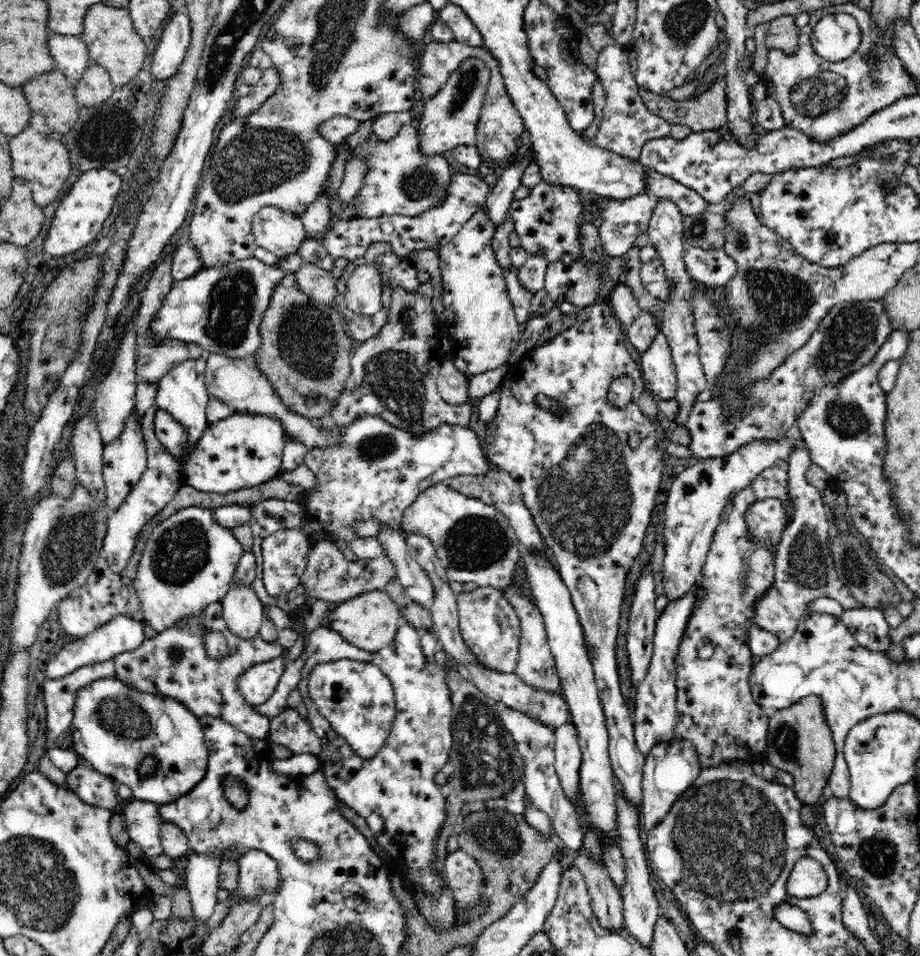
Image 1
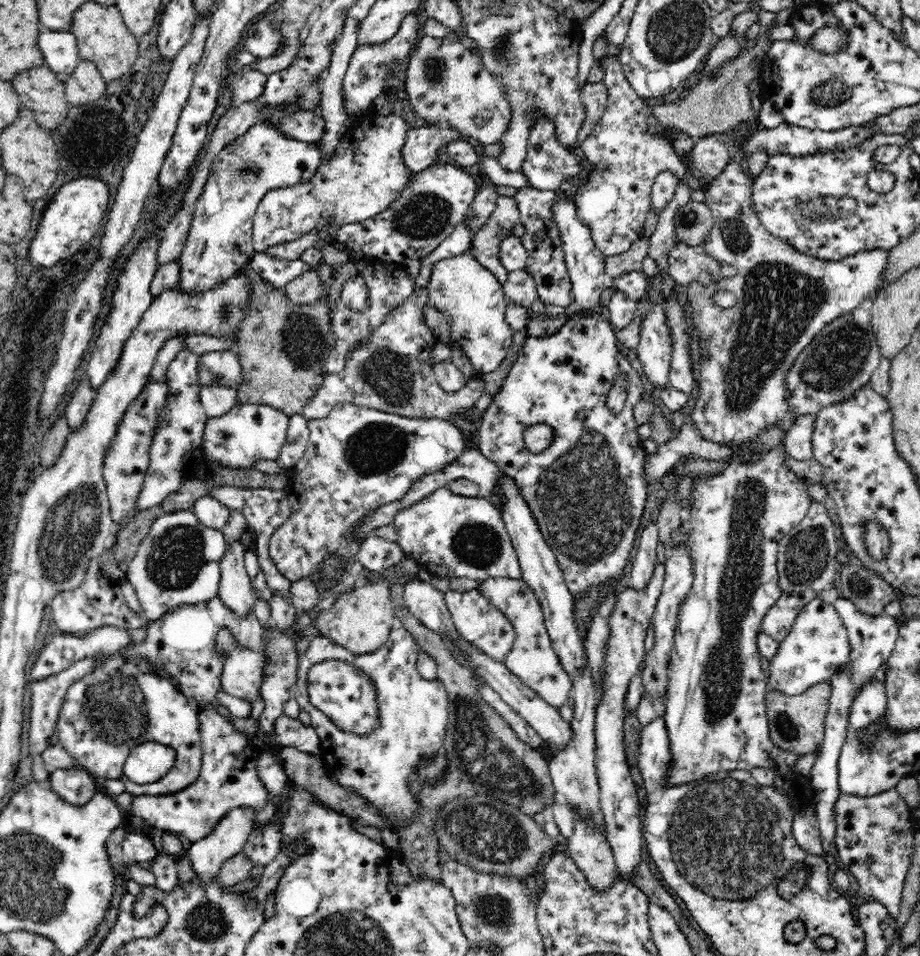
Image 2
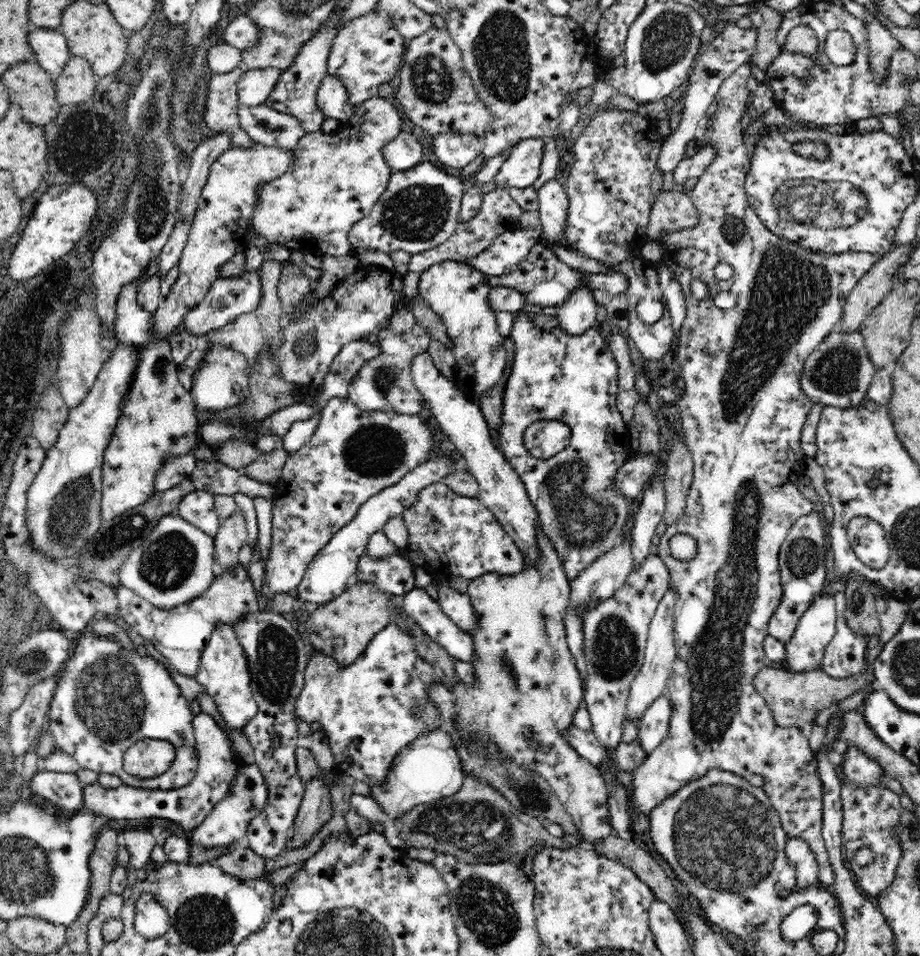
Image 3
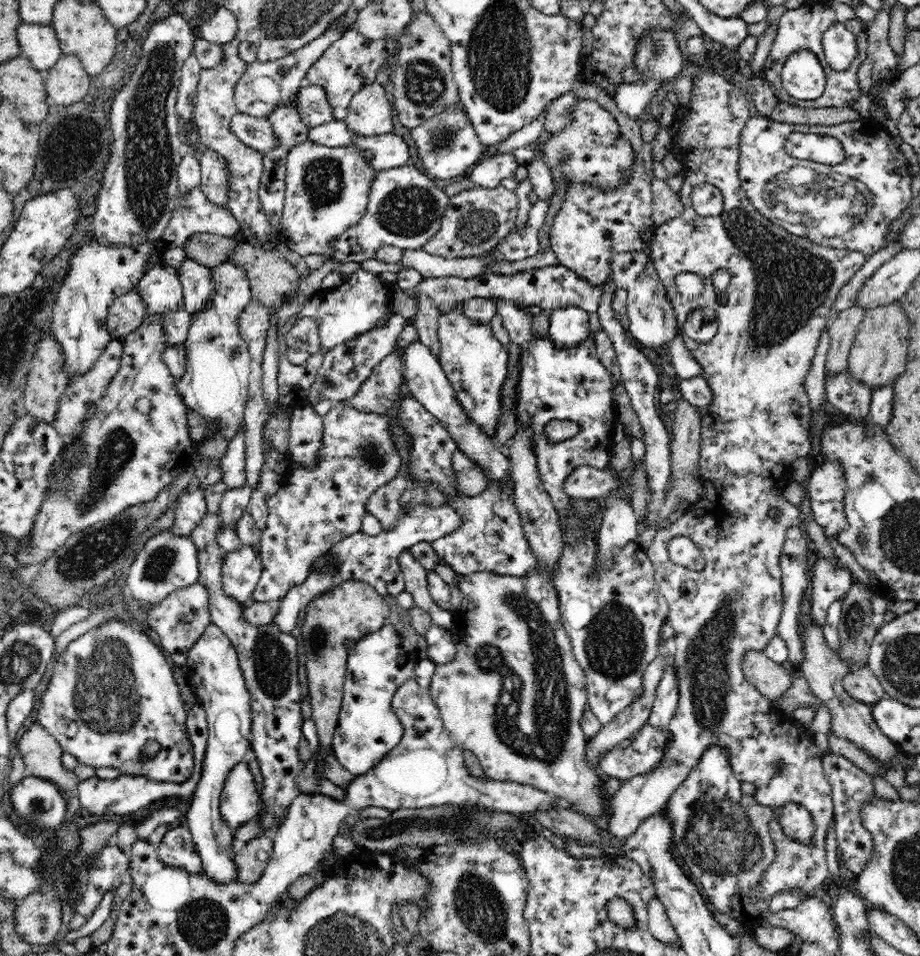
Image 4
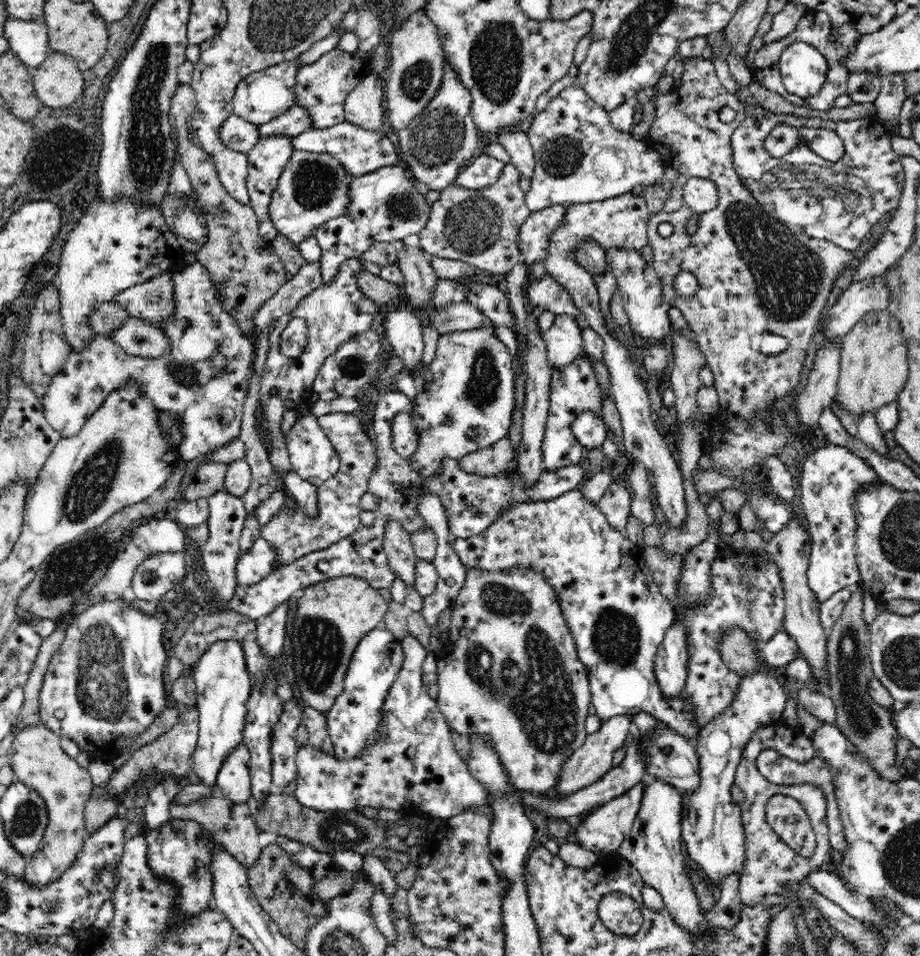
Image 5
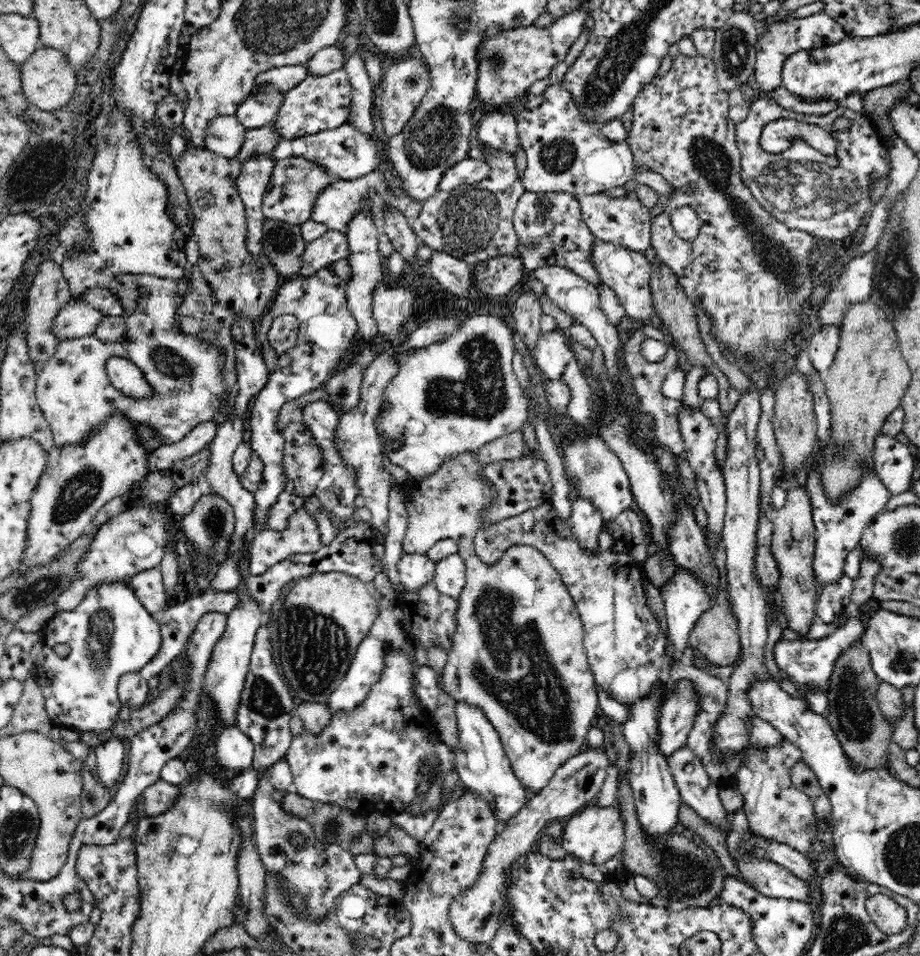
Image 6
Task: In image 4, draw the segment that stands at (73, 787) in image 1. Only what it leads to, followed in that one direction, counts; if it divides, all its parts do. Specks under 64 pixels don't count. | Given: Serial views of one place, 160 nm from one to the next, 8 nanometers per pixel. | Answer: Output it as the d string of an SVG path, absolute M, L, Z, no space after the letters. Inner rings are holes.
M24 777L10 789L10 798L20 816L44 828L55 829L65 819L65 802L53 784L40 777Z

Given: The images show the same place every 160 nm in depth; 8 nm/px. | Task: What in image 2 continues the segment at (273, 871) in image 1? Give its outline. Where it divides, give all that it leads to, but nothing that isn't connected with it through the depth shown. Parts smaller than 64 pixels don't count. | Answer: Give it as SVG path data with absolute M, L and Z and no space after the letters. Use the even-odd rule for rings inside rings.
M276 821L260 829L254 828L244 845L243 854L252 865L266 867L282 851L282 838L280 825Z

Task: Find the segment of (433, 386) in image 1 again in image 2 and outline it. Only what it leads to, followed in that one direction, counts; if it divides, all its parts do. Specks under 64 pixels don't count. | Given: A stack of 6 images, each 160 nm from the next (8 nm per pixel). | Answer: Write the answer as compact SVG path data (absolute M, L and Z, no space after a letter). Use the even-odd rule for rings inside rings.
M464 220L454 228L454 232L448 238L444 238L438 244L436 250L419 259L420 274L416 274L414 278L412 294L387 314L384 322L368 339L357 345L350 360L345 361L342 372L325 376L317 394L298 412L304 420L325 418L334 407L342 403L407 418L440 418L446 421L452 419L460 408L475 406L479 398L485 394L485 385L481 378L468 378L466 385L456 393L440 389L433 372L436 363L430 360L438 340L423 322L423 308L429 303L427 285L433 266L441 259L469 251L473 237L474 233Z

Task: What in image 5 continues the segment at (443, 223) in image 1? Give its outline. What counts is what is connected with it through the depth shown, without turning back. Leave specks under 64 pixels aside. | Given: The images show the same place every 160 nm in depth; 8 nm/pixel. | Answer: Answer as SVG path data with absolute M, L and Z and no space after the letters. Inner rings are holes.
M387 166L353 177L348 186L345 213L326 219L314 234L322 251L319 267L323 282L333 279L340 262L348 258L358 259L374 242L396 245L410 234L420 234L428 218L430 206L425 194L414 189L412 179L408 178L404 166Z

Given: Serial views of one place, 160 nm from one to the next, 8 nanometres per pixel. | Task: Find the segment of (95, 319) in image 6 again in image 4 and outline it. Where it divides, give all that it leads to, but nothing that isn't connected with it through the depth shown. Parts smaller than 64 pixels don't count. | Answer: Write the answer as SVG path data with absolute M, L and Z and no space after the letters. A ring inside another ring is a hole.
M136 288L113 300L108 308L106 329L113 339L125 339L143 321L145 302L136 294Z

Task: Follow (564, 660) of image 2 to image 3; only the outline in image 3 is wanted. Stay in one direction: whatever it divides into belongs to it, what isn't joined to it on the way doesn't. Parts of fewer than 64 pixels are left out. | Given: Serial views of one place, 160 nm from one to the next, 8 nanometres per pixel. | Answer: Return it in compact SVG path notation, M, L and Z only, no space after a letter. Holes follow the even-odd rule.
M428 352L418 354L411 365L413 385L421 394L421 399L428 402L438 428L454 442L462 458L468 462L468 471L475 477L479 485L479 498L502 523L507 533L519 545L519 549L526 557L526 566L537 556L536 550L536 511L530 502L522 479L514 470L506 455L499 449L492 438L484 414L475 402L446 379L434 365L432 356Z

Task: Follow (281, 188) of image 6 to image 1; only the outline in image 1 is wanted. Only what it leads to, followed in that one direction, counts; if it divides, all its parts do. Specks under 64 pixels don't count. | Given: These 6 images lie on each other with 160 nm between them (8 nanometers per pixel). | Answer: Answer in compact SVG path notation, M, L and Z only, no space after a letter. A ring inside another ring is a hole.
M404 124L398 134L386 142L379 142L375 134L370 134L364 144L351 151L369 163L364 182L353 201L353 216L357 217L409 216L424 211L441 201L449 176L453 174L446 158L424 158L417 148L417 129L412 124ZM262 207L255 214L251 229L257 246L268 249L277 257L285 257L286 255L296 253L303 241L307 239L301 217L296 215L296 213L290 213L290 211L283 210L282 207Z

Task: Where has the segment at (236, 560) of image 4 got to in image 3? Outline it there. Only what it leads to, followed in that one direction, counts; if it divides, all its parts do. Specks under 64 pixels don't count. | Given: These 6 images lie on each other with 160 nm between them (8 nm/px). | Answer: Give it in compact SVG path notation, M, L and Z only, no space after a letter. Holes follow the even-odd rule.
M241 563L226 567L220 576L214 577L202 596L170 609L156 608L122 584L115 589L119 602L119 614L123 619L144 639L151 641L160 654L168 658L172 668L187 677L192 677L197 670L201 651L209 642L213 627L218 622L229 624L238 622L246 614L252 614L261 609L255 587L252 586L250 571L245 566L241 566Z

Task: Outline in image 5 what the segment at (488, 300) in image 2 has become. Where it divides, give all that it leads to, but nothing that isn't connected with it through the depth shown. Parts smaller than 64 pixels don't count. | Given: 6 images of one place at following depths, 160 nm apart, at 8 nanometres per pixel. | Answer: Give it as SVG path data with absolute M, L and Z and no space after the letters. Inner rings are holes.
M491 323L472 330L455 330L441 334L437 342L436 355L429 366L430 376L424 380L422 390L412 396L413 427L417 434L416 452L408 462L422 481L431 481L442 474L444 460L462 460L467 454L488 448L491 444L508 436L516 395L516 374L512 368L514 358L506 346L496 338Z

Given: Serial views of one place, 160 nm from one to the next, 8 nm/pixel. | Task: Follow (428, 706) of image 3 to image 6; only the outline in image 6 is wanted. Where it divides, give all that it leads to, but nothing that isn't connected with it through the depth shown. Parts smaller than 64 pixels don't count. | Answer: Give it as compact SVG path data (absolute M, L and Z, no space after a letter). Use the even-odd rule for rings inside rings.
M370 634L358 645L356 654L348 667L340 686L327 699L331 710L349 709L365 698L383 669L383 654L390 646L386 640L379 640Z

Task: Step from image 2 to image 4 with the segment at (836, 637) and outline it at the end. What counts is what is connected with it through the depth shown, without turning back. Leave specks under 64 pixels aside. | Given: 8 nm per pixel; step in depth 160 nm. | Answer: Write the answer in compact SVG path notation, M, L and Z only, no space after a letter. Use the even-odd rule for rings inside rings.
M820 558L811 569L812 582L812 618L820 626L826 623L828 606L841 600L854 584L851 572L845 567L834 567L826 559Z

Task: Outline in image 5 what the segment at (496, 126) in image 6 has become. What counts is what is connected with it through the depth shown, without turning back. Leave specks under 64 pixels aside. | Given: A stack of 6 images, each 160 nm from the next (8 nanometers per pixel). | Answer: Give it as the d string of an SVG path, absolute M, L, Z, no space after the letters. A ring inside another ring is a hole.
M524 127L501 129L497 134L498 143L510 154L511 163L531 179L534 176L535 157Z

